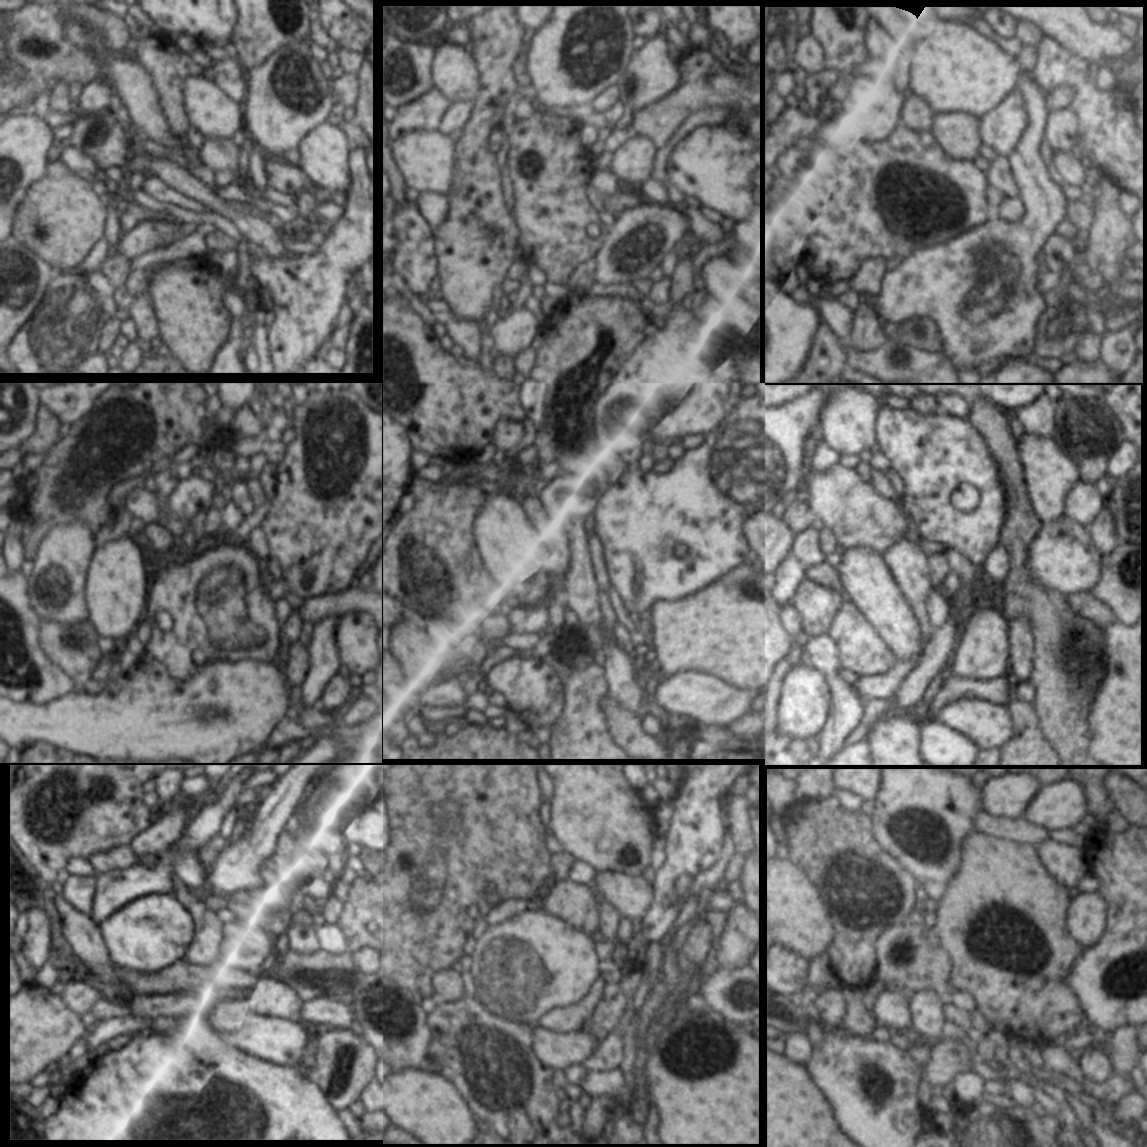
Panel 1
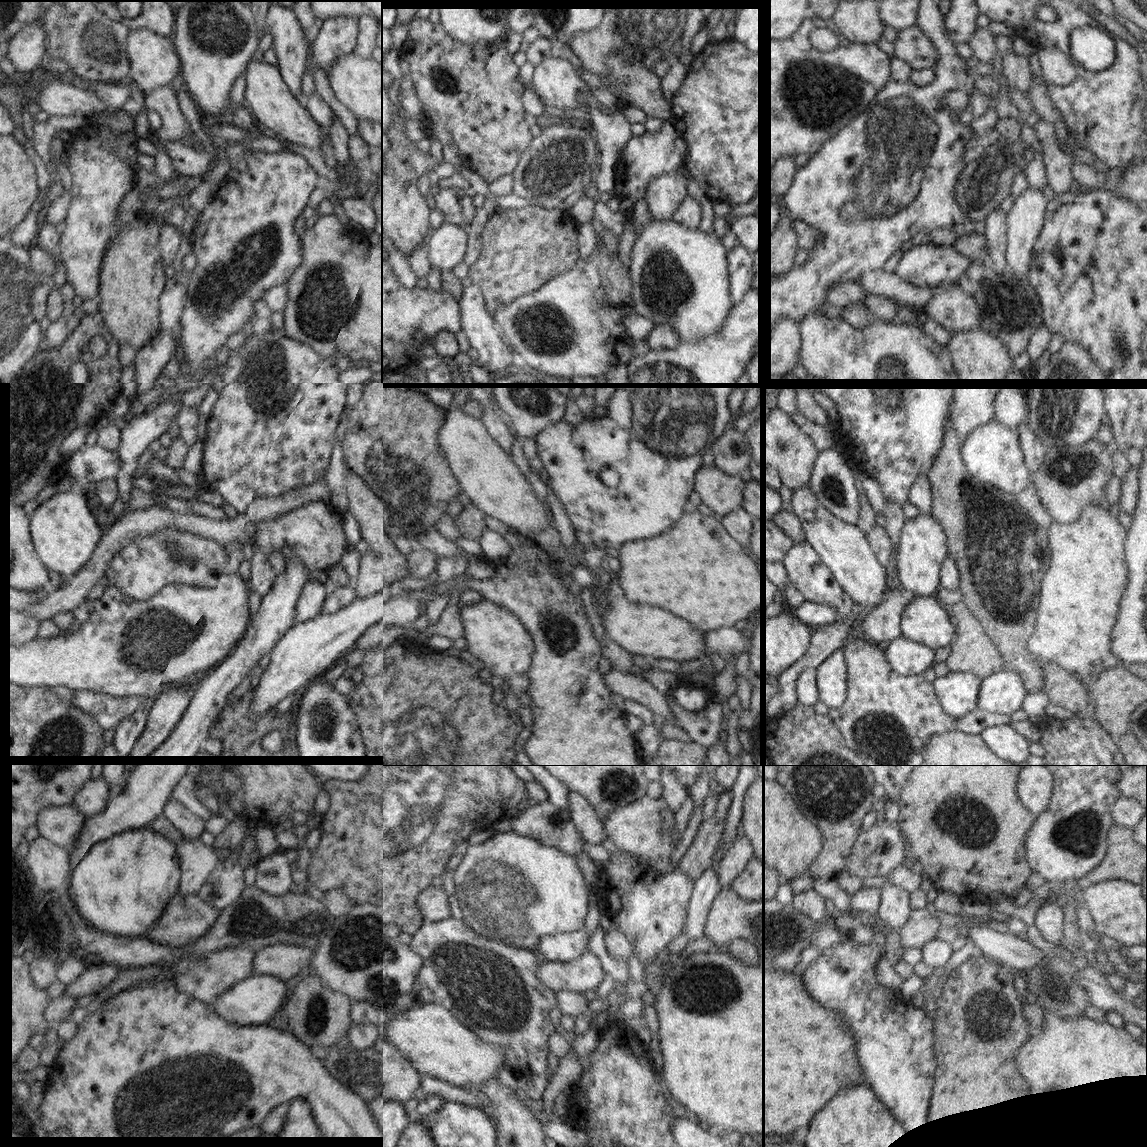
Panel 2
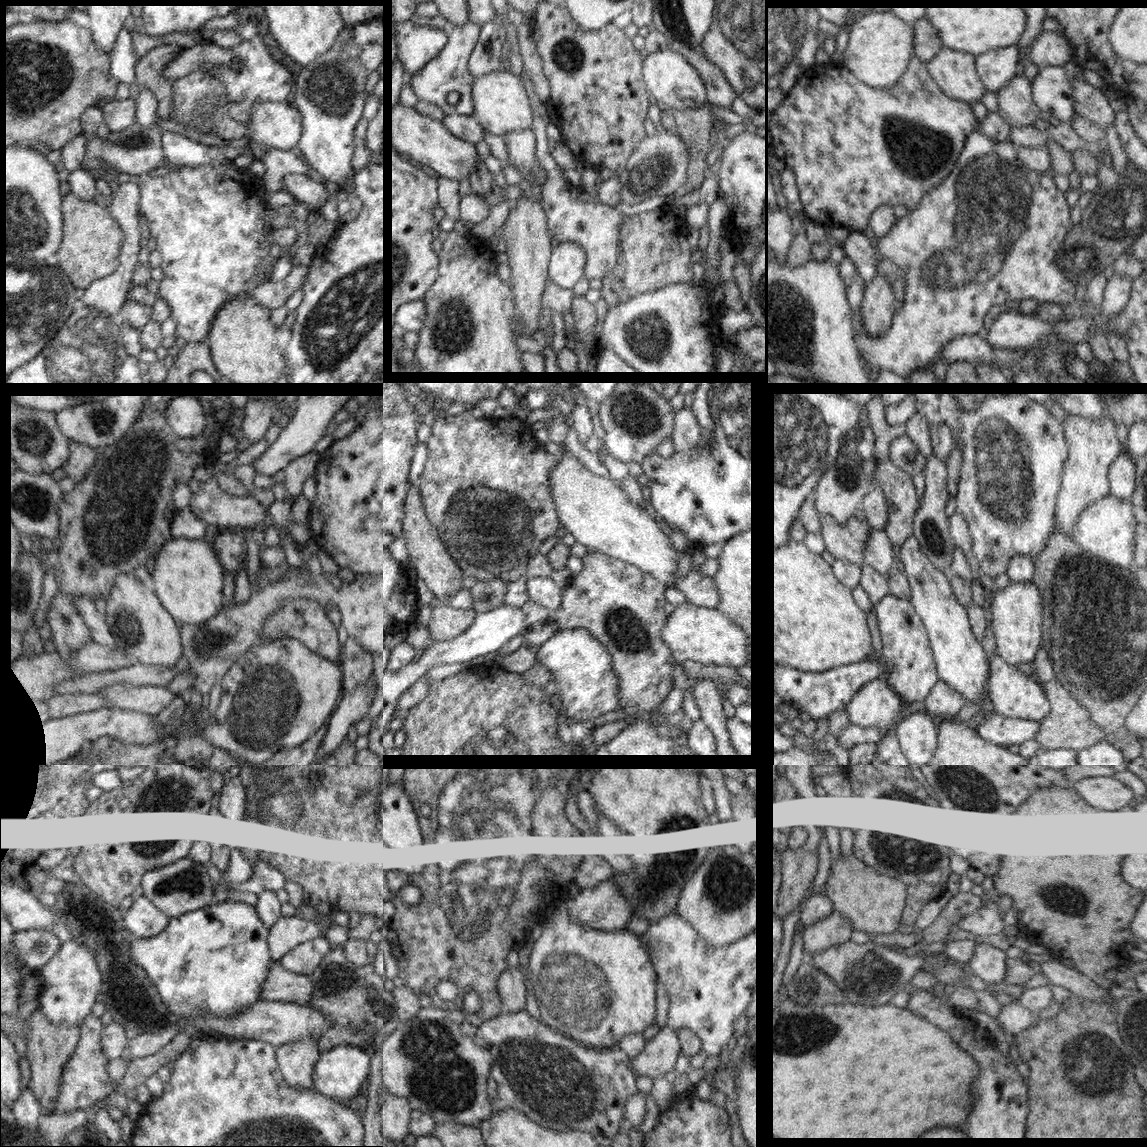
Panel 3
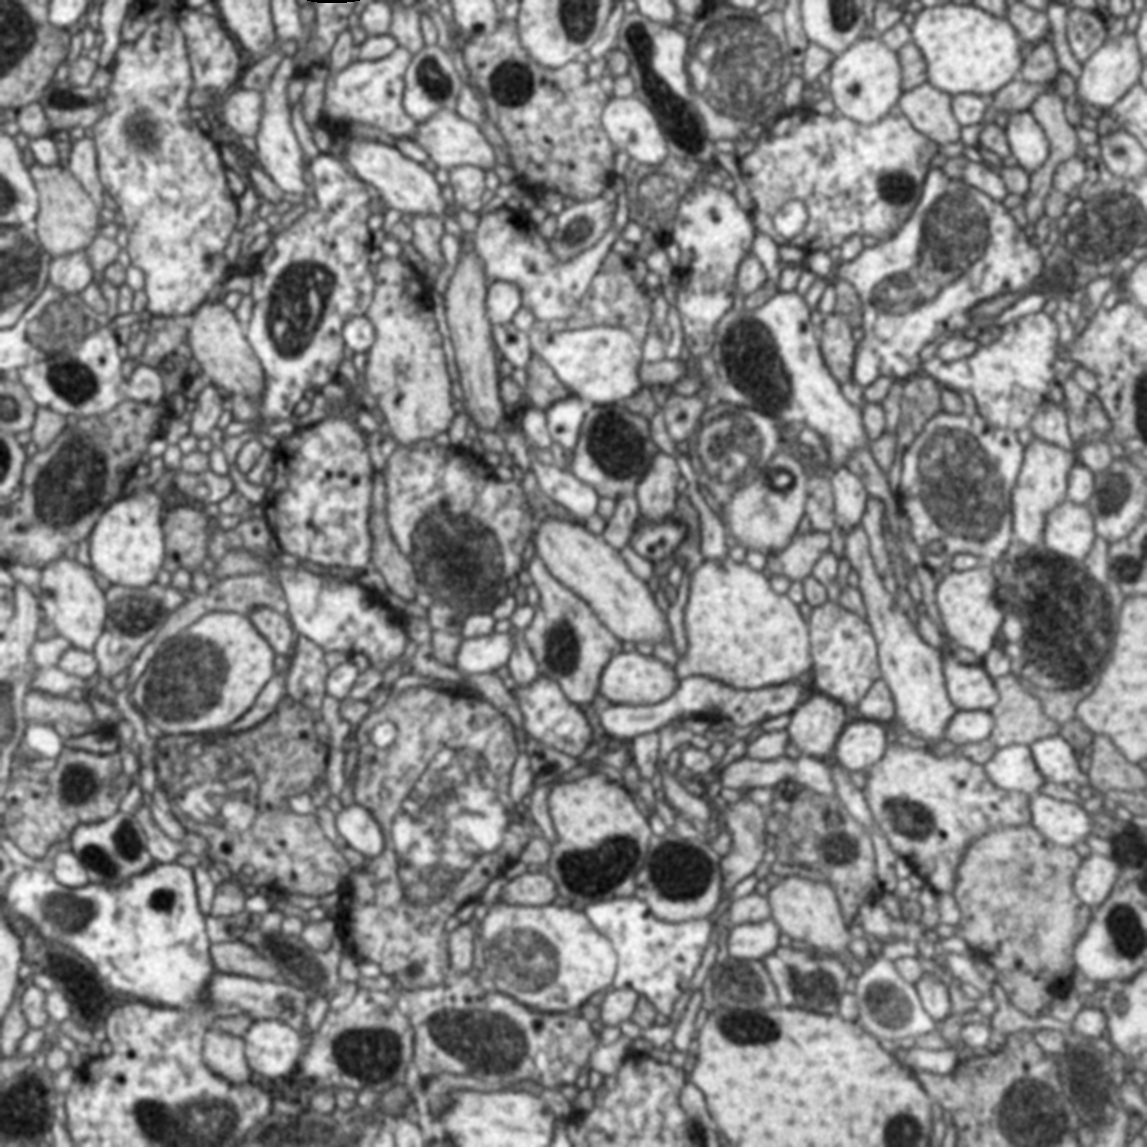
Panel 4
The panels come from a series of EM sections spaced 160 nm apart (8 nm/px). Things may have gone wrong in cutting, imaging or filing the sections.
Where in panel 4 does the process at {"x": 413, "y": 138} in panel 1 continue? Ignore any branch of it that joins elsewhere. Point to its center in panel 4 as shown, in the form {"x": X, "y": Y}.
{"x": 452, "y": 142}

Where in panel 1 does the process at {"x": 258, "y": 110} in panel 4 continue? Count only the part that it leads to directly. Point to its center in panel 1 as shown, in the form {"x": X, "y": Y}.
{"x": 211, "y": 112}

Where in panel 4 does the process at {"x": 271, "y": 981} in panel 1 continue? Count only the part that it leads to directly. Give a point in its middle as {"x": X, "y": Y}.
{"x": 224, "y": 1054}

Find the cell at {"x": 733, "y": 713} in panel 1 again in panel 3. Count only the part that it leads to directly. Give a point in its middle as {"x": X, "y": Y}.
{"x": 707, "y": 636}

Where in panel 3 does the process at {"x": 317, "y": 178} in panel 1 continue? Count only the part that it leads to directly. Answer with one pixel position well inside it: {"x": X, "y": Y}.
{"x": 425, "y": 140}

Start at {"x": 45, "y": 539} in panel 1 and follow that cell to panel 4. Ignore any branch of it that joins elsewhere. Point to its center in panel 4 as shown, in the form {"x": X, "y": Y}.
{"x": 69, "y": 596}

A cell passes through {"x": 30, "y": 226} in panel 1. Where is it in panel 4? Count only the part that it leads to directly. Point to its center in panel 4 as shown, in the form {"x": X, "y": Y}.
{"x": 68, "y": 219}

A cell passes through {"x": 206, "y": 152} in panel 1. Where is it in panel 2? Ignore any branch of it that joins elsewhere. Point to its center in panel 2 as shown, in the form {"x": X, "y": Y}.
{"x": 165, "y": 101}

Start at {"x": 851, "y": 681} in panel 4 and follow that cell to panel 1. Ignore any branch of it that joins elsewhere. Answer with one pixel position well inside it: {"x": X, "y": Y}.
{"x": 862, "y": 652}

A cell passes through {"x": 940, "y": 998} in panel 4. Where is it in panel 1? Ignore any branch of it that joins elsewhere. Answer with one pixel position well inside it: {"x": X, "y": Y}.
{"x": 928, "y": 1015}

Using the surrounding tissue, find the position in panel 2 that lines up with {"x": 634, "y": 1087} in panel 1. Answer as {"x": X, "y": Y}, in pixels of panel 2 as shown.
{"x": 623, "y": 1024}

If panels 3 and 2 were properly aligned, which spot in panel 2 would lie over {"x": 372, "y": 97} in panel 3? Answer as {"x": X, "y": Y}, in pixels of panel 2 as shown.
{"x": 252, "y": 57}

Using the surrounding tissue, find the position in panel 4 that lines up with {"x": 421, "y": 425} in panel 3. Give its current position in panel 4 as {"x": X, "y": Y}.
{"x": 386, "y": 443}

